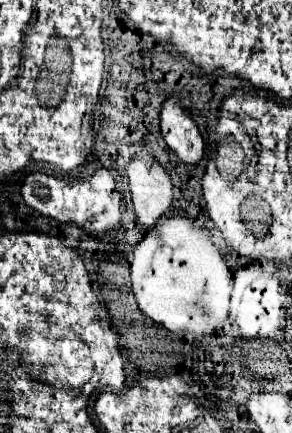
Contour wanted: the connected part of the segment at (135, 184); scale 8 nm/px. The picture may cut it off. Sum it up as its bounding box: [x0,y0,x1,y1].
[126,150,172,226]

